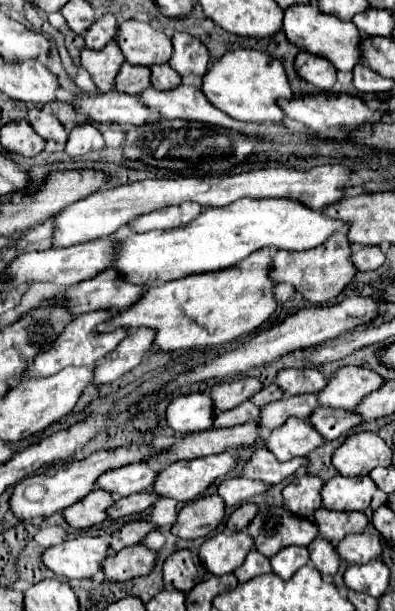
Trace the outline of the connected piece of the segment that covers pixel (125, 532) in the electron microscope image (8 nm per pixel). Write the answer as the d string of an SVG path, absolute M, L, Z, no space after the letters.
M136 520L136 522L128 522L124 524L116 536L112 538L112 550L114 552L120 552L122 548L126 546L134 546L134 544L140 544L144 540L144 536L148 532L156 530L156 524L152 522L146 522L146 520Z

